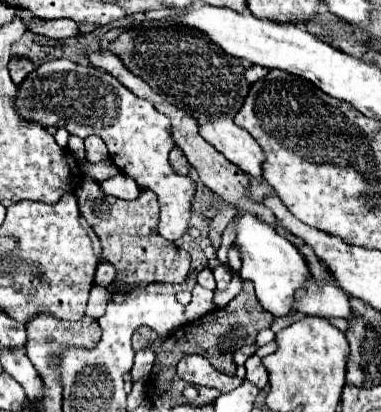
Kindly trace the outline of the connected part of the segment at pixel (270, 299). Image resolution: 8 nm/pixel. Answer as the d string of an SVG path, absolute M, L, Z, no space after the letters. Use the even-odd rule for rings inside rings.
M240 214L236 226L238 226L236 244L240 246L242 252L242 268L238 270L238 276L254 282L256 296L262 308L270 312L274 318L286 318L296 314L294 308L296 292L300 288L306 288L306 282L310 278L310 270L304 256L298 252L298 248L294 248L294 244L290 244L274 228L270 228L256 216Z

